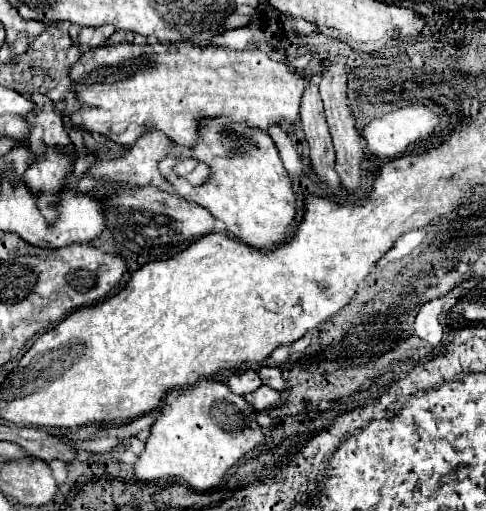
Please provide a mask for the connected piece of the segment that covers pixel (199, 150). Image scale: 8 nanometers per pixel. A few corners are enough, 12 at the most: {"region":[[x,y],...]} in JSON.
{"region":[[205,119],[191,157],[211,181],[177,181],[255,249],[283,243],[295,193],[265,131]]}

